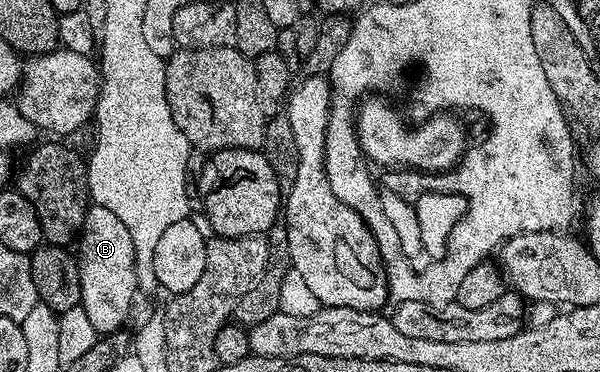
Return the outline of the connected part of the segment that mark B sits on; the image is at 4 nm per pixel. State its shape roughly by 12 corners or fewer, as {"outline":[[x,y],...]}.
{"outline":[[90,205],[77,258],[81,307],[113,334],[138,297],[135,244]]}

